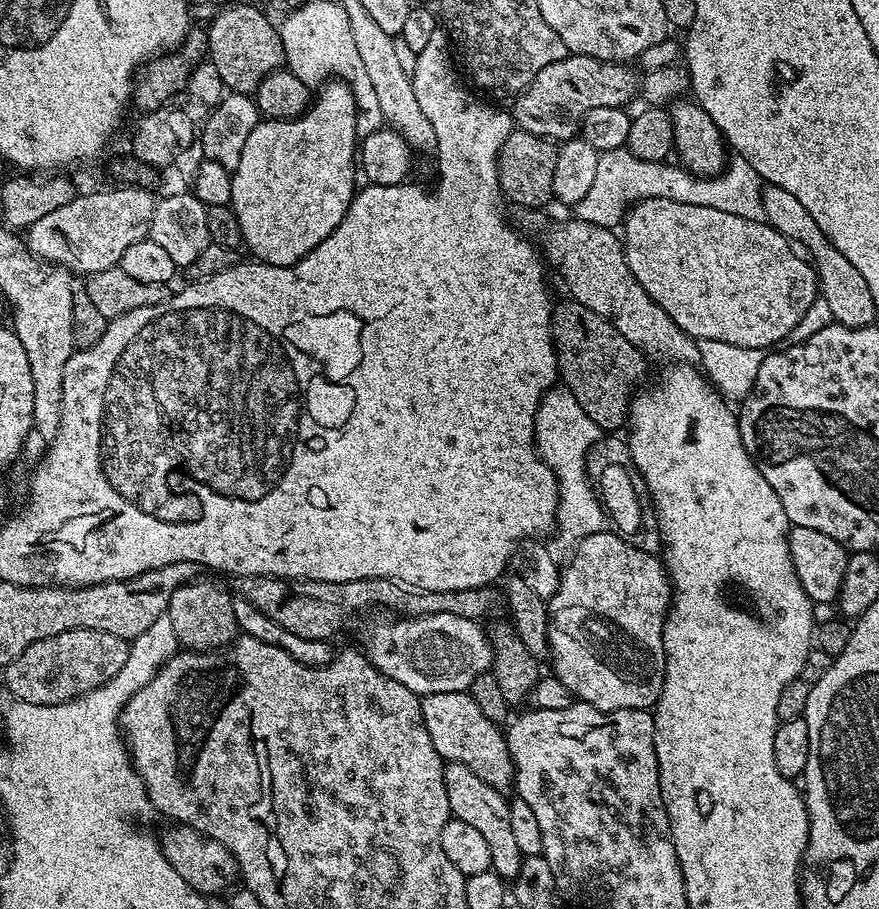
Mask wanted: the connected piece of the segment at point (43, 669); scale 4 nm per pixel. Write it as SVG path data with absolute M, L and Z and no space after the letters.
M66 630L66 634L54 634L54 638L42 638L42 642L26 646L10 666L3 668L4 684L12 691L11 695L22 702L62 704L110 682L125 665L128 647L129 641L118 638L118 634L102 634L102 630Z

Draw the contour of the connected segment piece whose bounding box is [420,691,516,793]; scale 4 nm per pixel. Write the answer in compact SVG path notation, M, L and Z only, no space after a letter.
M469 691L430 694L420 701L420 710L434 750L450 764L461 764L478 774L486 786L507 793L513 787L516 771L510 758L507 735L501 725L486 718Z

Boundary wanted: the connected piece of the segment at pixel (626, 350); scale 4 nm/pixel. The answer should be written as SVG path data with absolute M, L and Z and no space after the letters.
M564 298L564 301L557 303L552 310L552 343L556 345L556 370L559 379L562 381L563 387L567 388L570 394L574 394L574 398L578 398L578 406L582 406L582 410L586 410L586 414L590 414L592 421L599 426L605 433L612 434L617 430L625 427L628 418L628 409L632 407L632 398L636 395L638 389L641 387L642 381L640 379L644 376L644 371L647 370L649 361L640 349L636 348L626 340L618 332L611 321L600 314L596 314L593 310L587 309L586 306L580 305L579 302L571 298Z

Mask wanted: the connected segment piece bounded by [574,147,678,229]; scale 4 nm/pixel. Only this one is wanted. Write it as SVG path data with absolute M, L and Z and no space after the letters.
M627 147L600 153L597 173L594 174L590 192L575 205L574 212L577 219L609 229L619 227L633 204L677 189L678 185L670 182L665 172L666 166L663 161L656 163L642 159Z

